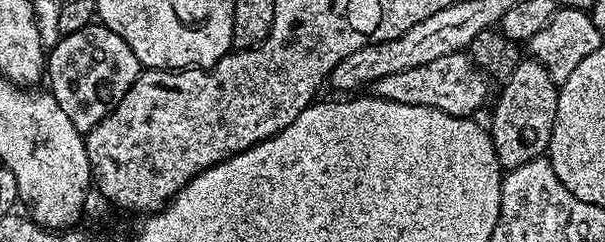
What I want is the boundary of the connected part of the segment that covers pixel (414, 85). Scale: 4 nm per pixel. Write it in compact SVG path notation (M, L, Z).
M458 51L425 61L423 65L413 65L413 69L405 69L401 73L389 73L389 77L381 77L374 83L373 91L381 99L397 101L401 105L441 109L441 113L465 119L474 116L474 111L482 109L487 99L487 83L489 79L483 68L476 67L470 54Z

